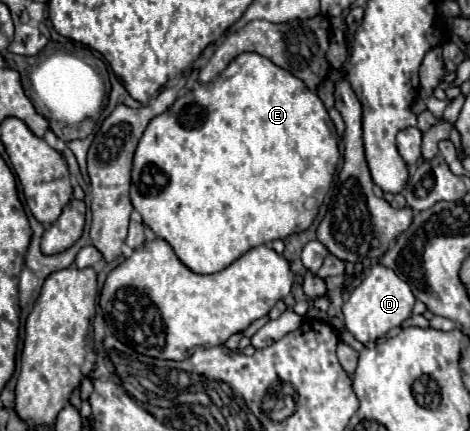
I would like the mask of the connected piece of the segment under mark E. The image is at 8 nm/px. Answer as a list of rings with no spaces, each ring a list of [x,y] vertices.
[[[242,53],[226,67],[226,71],[222,71],[210,83],[198,85],[198,87],[186,91],[184,95],[180,95],[174,101],[174,105],[168,111],[164,111],[162,115],[154,117],[150,121],[150,125],[146,127],[146,131],[138,143],[138,149],[134,153],[130,199],[132,199],[134,209],[142,215],[144,223],[154,231],[154,235],[158,239],[164,239],[174,249],[176,257],[190,271],[218,273],[252,247],[266,245],[266,243],[272,243],[274,239],[286,239],[294,233],[306,231],[318,215],[320,203],[324,201],[324,193],[330,189],[338,159],[340,159],[340,151],[338,151],[336,129],[334,129],[334,123],[332,123],[324,103],[318,99],[318,95],[312,93],[298,77],[294,77],[288,71],[284,71],[282,67],[274,65],[270,59],[266,59],[258,53]]]

